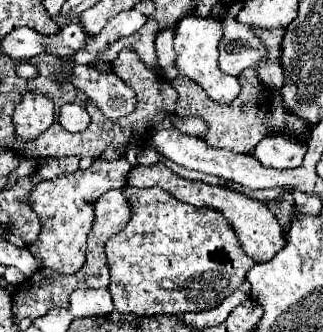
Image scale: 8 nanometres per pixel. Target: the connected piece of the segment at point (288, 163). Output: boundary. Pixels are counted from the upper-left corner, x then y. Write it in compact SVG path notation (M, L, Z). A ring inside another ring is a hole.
M269 134L265 140L257 144L255 158L269 168L287 170L301 166L305 152L307 152L305 142L301 144L299 140L283 134Z

